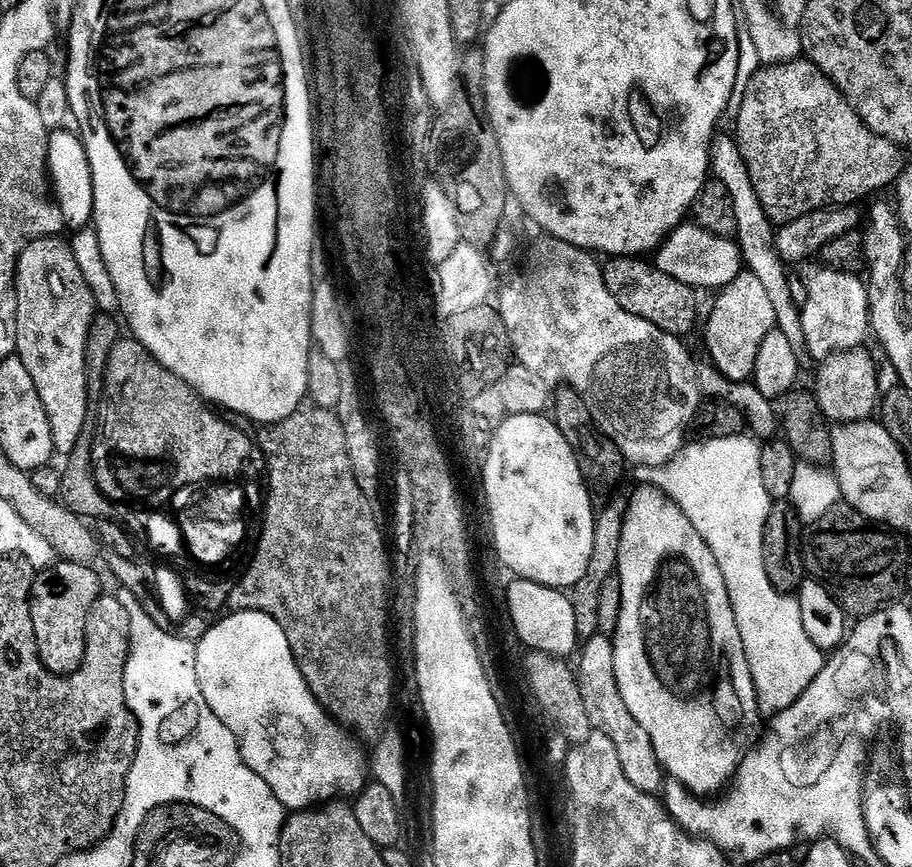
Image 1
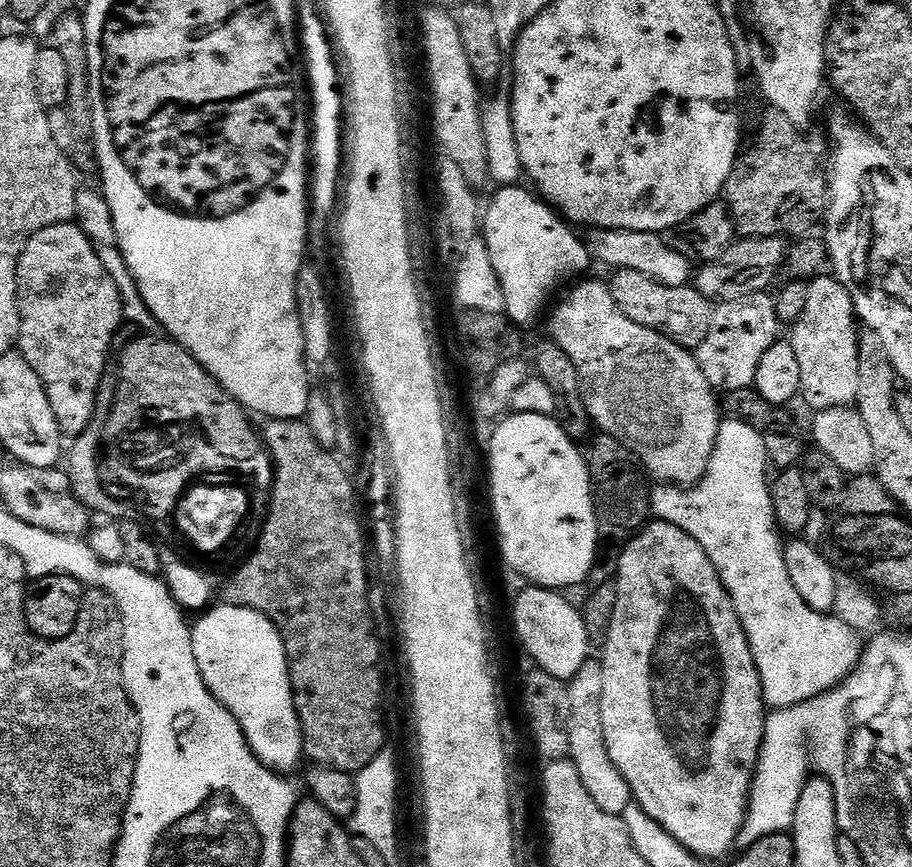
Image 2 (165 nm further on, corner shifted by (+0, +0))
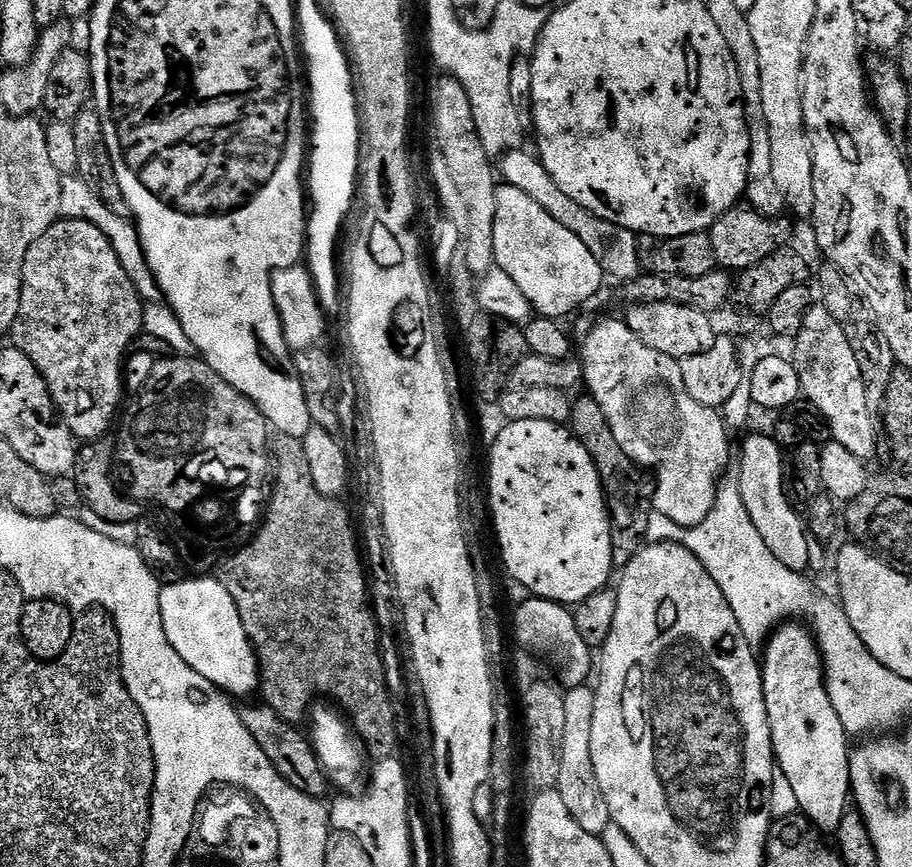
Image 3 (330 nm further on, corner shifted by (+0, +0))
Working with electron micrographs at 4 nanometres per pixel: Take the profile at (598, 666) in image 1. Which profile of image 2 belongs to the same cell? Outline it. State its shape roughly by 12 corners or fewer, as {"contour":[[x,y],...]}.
{"contour":[[590,658],[568,684],[570,759],[611,816],[633,804],[602,730],[604,665]]}

